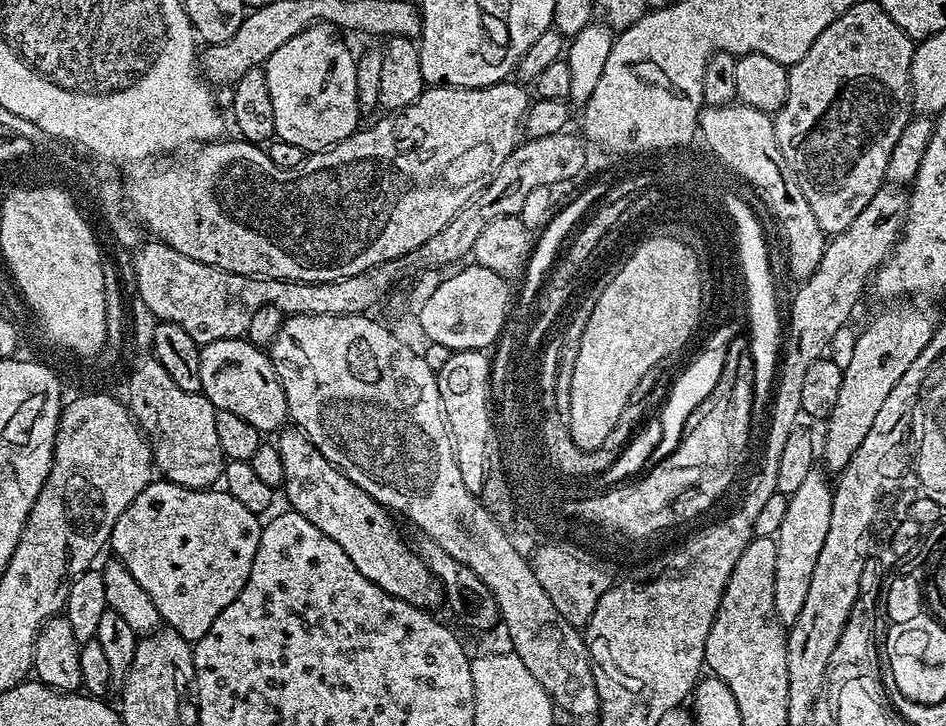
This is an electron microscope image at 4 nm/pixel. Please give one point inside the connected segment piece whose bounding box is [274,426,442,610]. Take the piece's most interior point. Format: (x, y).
(343, 511)

